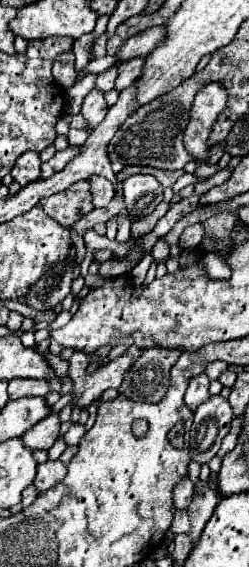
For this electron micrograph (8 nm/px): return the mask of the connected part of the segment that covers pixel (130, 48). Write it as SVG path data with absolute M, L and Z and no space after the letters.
M155 26L155 28L149 28L147 32L139 32L135 36L131 36L131 40L127 40L119 52L115 54L115 58L119 62L125 62L125 60L131 60L135 56L147 56L155 44L159 44L159 40L163 40L163 26Z

